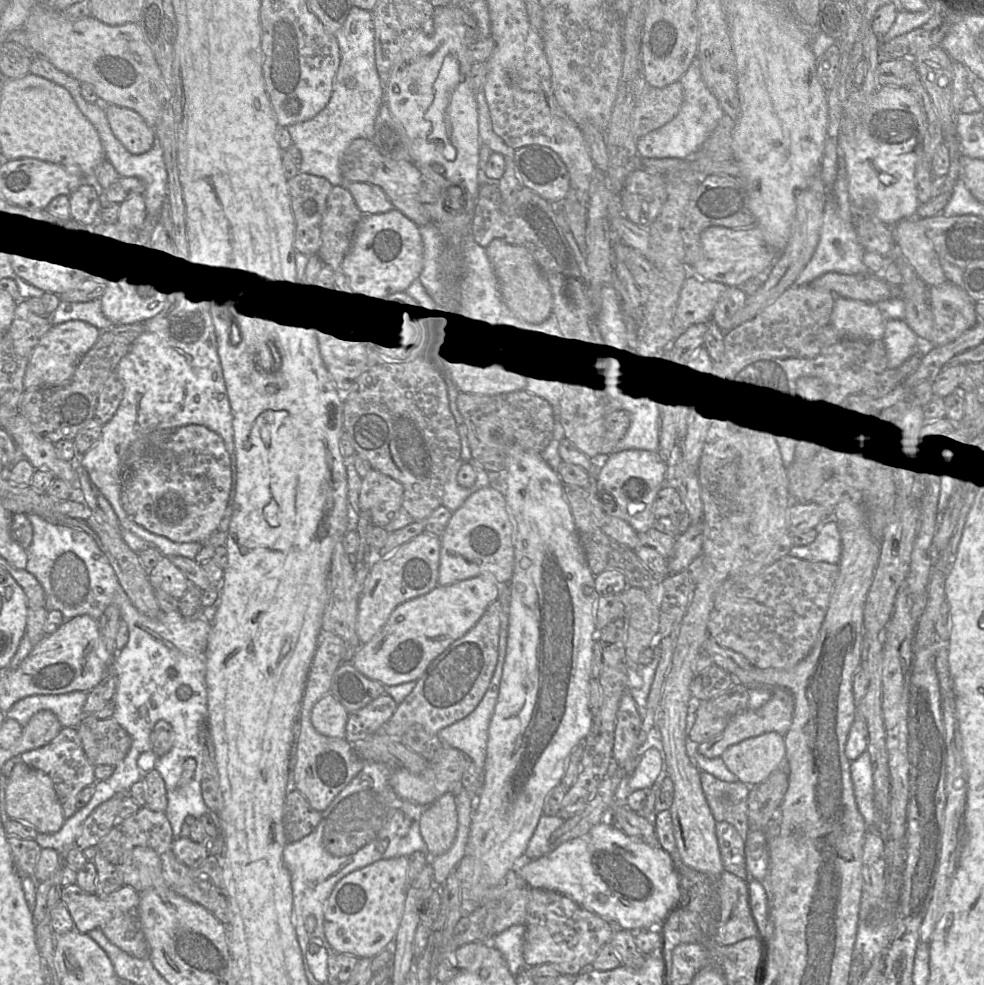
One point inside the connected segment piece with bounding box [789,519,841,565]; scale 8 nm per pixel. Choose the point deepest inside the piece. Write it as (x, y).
(826, 547)

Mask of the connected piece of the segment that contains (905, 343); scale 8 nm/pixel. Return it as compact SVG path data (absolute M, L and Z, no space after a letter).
M888 319L883 340L889 368L903 365L917 349L918 337L905 320Z

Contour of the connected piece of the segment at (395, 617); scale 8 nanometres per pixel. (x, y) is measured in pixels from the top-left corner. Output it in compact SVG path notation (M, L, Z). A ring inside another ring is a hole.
M476 576L447 586L437 585L430 592L399 604L374 637L354 654L354 667L366 677L385 686L414 681L451 643L464 636L480 619L486 608L499 597L499 586L491 576Z

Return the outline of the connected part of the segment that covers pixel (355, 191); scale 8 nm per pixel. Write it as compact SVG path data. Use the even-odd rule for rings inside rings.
M354 182L347 183L346 189L363 215L382 214L395 209L385 192L376 185Z

